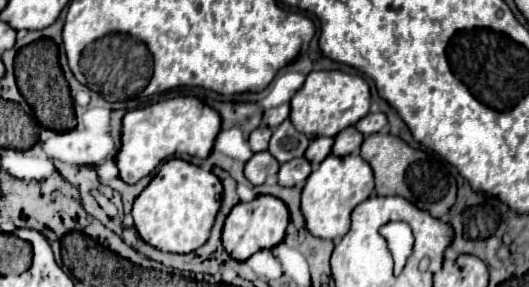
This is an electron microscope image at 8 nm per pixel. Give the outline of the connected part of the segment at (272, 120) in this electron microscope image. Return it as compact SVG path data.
M283 103L279 107L273 107L273 109L267 109L263 113L263 123L271 129L275 129L277 125L281 125L285 119L289 117L289 103Z

